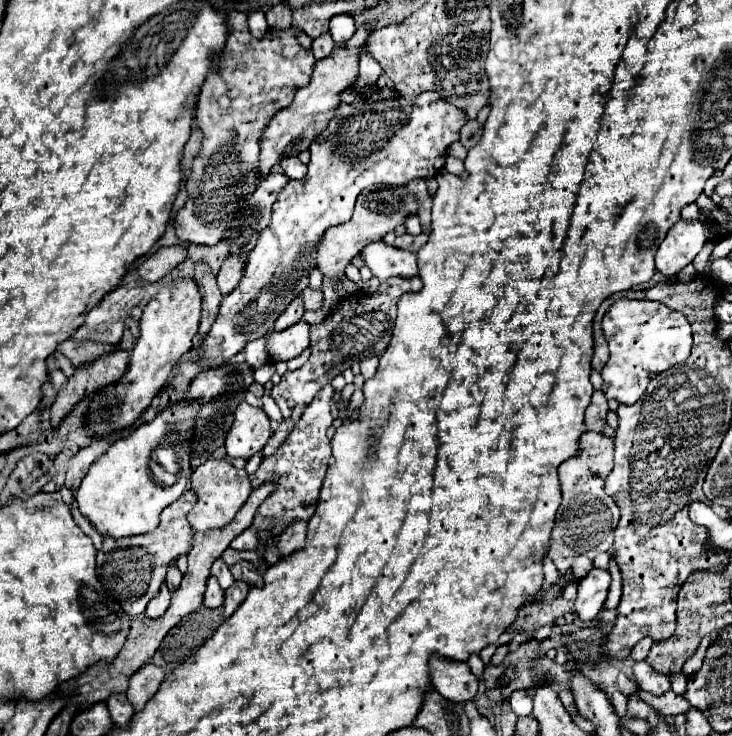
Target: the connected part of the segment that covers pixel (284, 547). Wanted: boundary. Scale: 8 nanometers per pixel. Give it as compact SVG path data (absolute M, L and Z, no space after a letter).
M294 522L290 524L282 536L278 538L278 550L282 558L288 558L290 554L294 554L296 550L300 550L304 546L306 540L306 522Z

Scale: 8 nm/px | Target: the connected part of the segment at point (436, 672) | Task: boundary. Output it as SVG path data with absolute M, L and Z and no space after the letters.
M432 654L428 658L428 672L430 682L446 700L466 702L472 700L478 692L478 678L470 672L466 662L456 662Z

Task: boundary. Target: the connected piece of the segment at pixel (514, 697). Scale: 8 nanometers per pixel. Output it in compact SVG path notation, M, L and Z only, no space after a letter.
M514 690L508 698L512 712L516 712L518 716L530 716L532 714L532 698L528 696L526 690Z

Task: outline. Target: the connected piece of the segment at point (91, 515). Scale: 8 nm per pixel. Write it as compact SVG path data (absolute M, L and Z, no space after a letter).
M176 402L174 406L166 406L162 412L156 414L152 422L142 422L140 426L132 428L128 436L118 438L106 454L102 454L88 470L86 478L82 480L80 488L76 490L76 500L80 506L80 512L96 526L100 534L110 534L114 538L122 536L134 536L134 534L146 534L152 532L158 526L158 516L166 504L172 504L176 498L184 494L188 488L188 476L190 476L190 452L182 452L182 472L178 472L178 480L170 486L160 484L152 476L150 460L152 450L156 450L164 440L166 432L170 432L170 424L174 428L182 428L182 444L190 440L190 432L194 432L194 422L198 420L198 412L202 406L198 402Z

